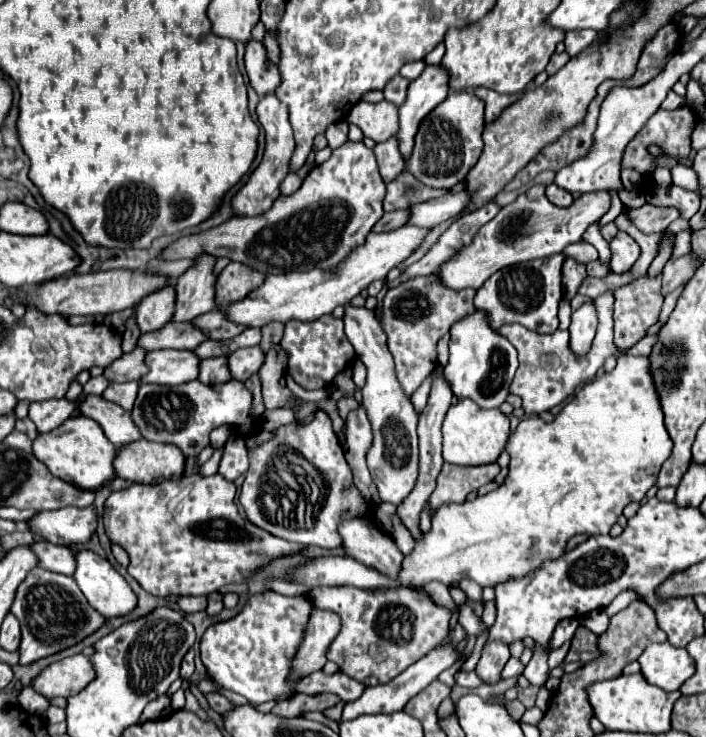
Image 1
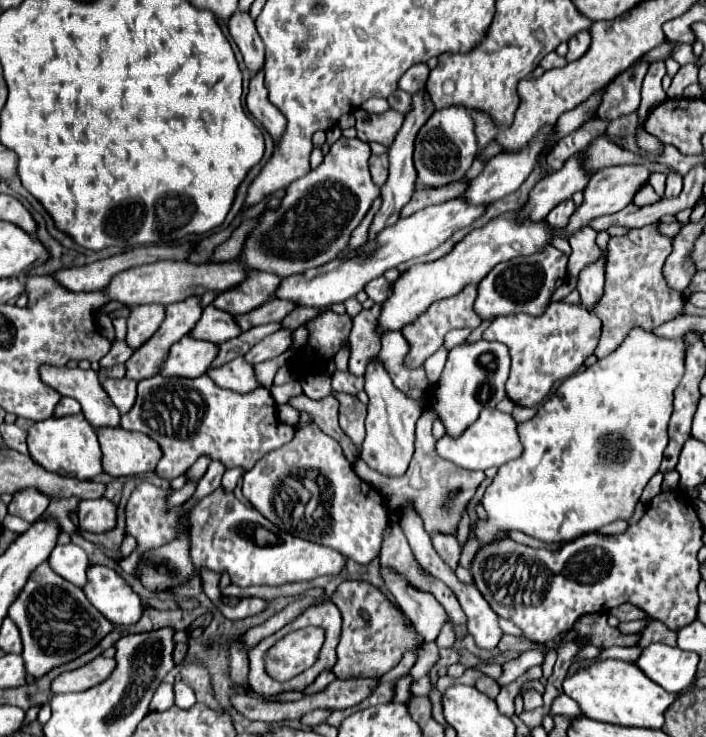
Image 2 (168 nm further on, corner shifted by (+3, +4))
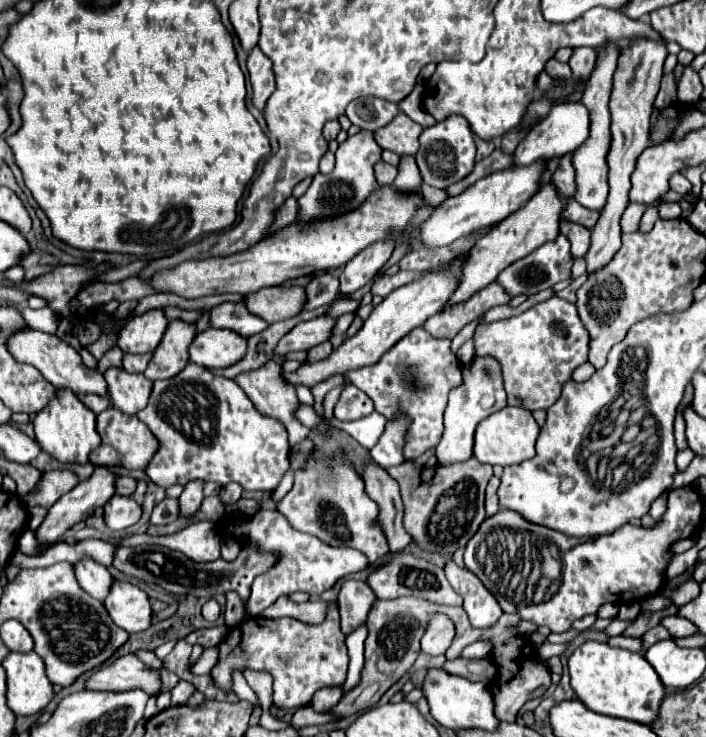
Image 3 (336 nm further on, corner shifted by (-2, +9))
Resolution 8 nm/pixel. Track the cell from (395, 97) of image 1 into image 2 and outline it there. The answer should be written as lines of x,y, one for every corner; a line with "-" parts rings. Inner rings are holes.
398,89
398,91
394,91
394,93
390,95
388,103
390,103
390,107
392,107
394,111
398,111
398,113
406,115
406,113
410,113
412,95
410,95
410,93
406,93
406,91
402,91
402,89

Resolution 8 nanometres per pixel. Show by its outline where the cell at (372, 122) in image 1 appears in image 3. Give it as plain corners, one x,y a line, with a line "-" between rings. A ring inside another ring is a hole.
399,112
387,126
375,130
373,136
375,136
377,144
385,150
391,150
395,154
415,156
415,152
419,148
421,126
415,124
409,116
403,116
403,112

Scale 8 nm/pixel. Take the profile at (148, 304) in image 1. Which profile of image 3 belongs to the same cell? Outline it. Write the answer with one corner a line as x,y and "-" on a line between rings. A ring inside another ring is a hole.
161,308
147,310
145,314
135,316
125,324
125,328
119,332
117,346
123,352
131,352
131,354
153,352
161,342
167,322
169,320
165,318
165,312

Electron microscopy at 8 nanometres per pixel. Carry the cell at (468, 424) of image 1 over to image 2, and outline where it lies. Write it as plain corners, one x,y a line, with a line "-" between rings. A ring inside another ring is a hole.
484,409
480,417
458,437
452,439
444,435
438,443
438,455
460,465
462,469
482,469
486,471
488,467
500,467
510,459
516,459
522,455
522,443
518,437
518,423
512,419
512,415
502,413
498,409

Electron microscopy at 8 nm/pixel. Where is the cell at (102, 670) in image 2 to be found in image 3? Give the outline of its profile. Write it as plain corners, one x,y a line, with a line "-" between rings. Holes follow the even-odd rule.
127,654
117,658
113,664
99,668
87,682
87,690
113,690
123,692
131,688
143,688
151,696
159,694
161,680
159,672
147,668
137,656

